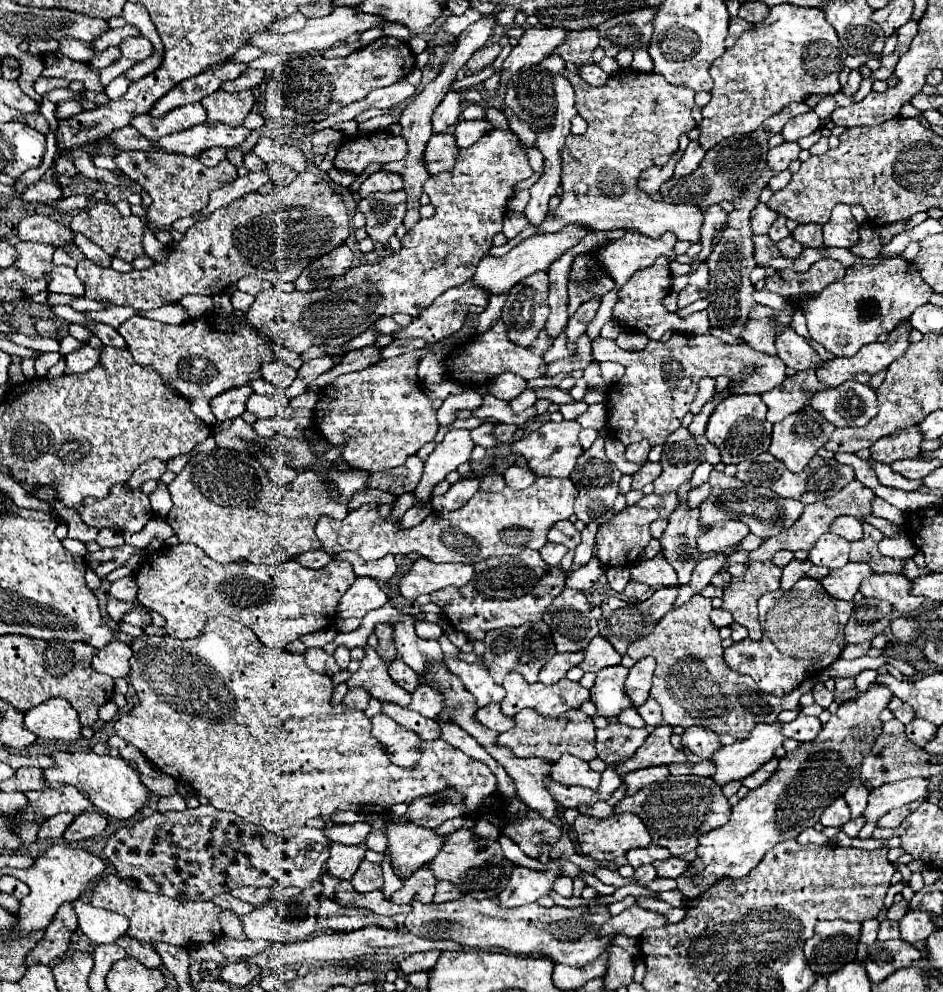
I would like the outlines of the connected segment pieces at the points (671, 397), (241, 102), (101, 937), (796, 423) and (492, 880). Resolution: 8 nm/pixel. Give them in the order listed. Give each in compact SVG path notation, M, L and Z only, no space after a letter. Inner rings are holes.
M673 332L667 342L649 340L645 350L621 350L615 340L597 338L593 342L593 356L597 360L611 360L625 366L625 376L607 388L607 430L609 436L625 446L639 440L649 440L651 446L665 444L669 434L681 428L683 416L697 394L697 380L703 376L727 376L733 384L731 394L763 394L783 382L785 366L779 356L769 356L751 346L731 346L715 336L691 336ZM743 372L749 372L743 376Z
M217 90L211 96L203 98L201 104L207 108L207 122L209 124L223 122L223 124L239 126L239 124L243 124L243 120L251 112L251 108L255 104L255 96L251 90L237 92L237 94Z
M79 900L73 904L73 908L79 916L79 928L95 944L111 944L119 936L123 936L129 928L127 918L119 916L115 912L99 910L99 908L85 904L85 902L79 902Z
M807 406L795 414L791 414L787 420L773 424L773 438L771 438L769 452L775 458L779 458L779 462L783 462L789 472L799 472L817 454L817 450L827 442L827 438L831 438L833 430L835 430L835 426L831 426L823 416L819 416L819 412L815 412L811 406Z
M461 828L445 836L443 848L427 866L437 880L453 882L453 886L459 888L463 894L469 894L473 898L495 898L507 884L507 874L511 872L513 864L503 856L499 842L477 838L471 830Z

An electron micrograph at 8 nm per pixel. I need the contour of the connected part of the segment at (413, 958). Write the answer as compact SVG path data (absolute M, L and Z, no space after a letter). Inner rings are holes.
M429 950L429 952L415 952L415 954L407 956L407 958L401 960L401 964L399 964L401 974L409 976L409 974L419 972L419 970L425 970L425 972L431 970L431 968L435 966L439 954L441 954L441 952L437 952L437 950Z

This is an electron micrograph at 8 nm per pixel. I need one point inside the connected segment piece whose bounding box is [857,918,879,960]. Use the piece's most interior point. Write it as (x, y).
(869, 928)

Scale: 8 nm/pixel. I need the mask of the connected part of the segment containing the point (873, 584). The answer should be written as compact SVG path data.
M871 574L863 578L859 592L863 596L873 596L887 600L901 614L913 614L925 602L925 598L909 594L911 582L903 574Z

